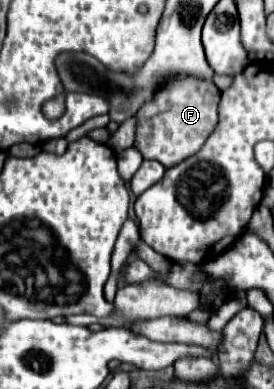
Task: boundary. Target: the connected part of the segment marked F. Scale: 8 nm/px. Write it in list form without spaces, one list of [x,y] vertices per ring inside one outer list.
[[[177,77],[177,81],[169,81],[169,85],[137,113],[139,127],[135,147],[141,151],[143,159],[155,159],[163,167],[173,167],[195,155],[219,123],[219,97],[221,91],[211,81],[195,77]]]

